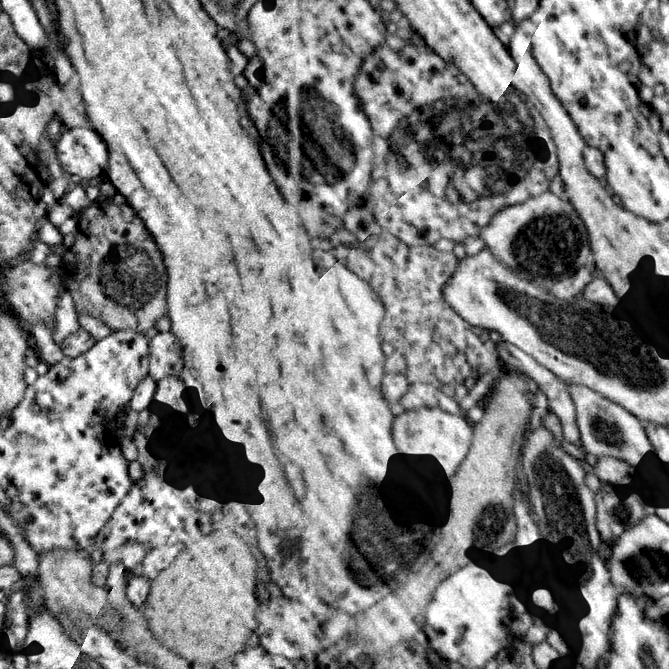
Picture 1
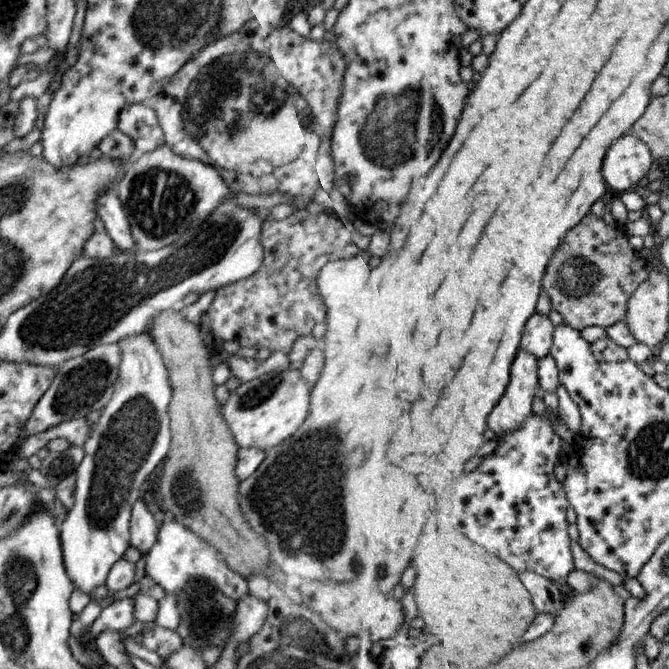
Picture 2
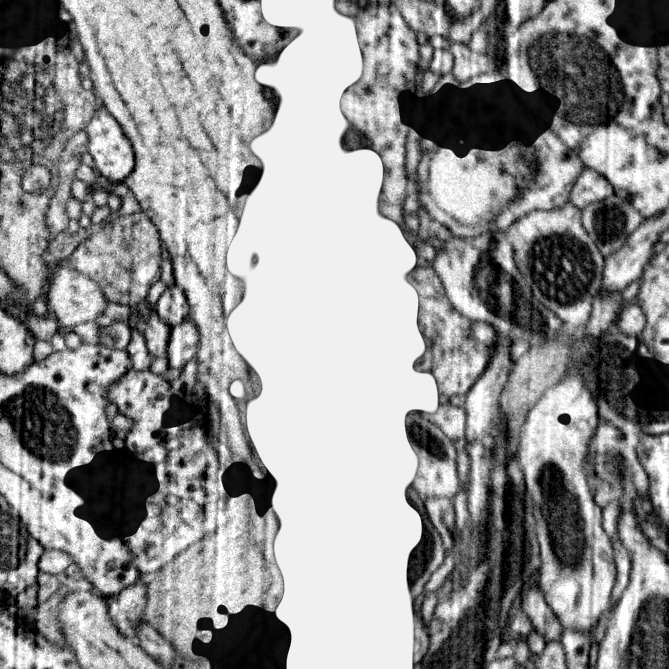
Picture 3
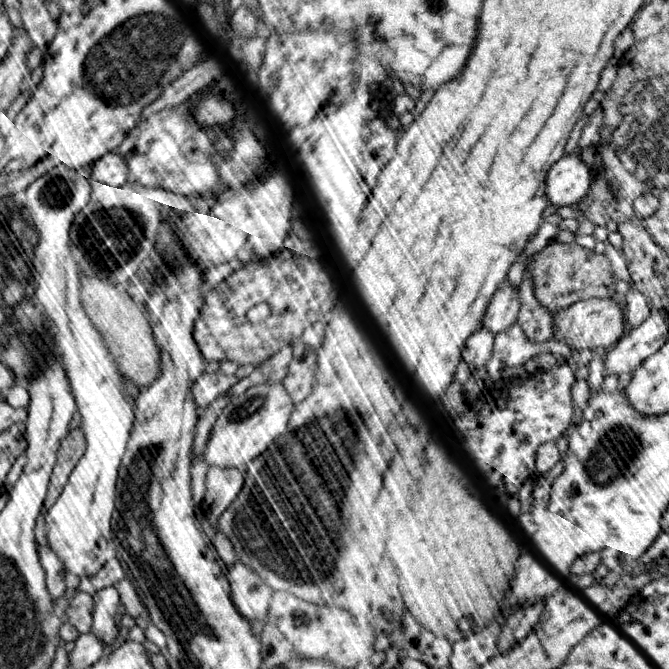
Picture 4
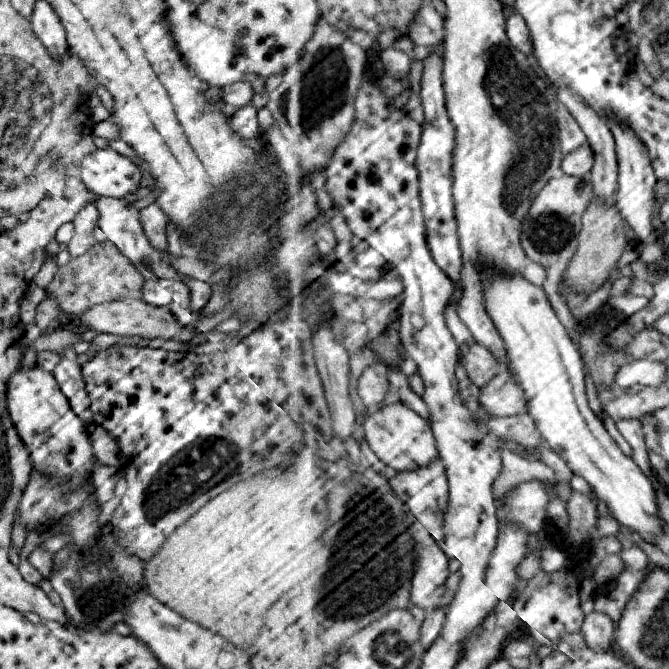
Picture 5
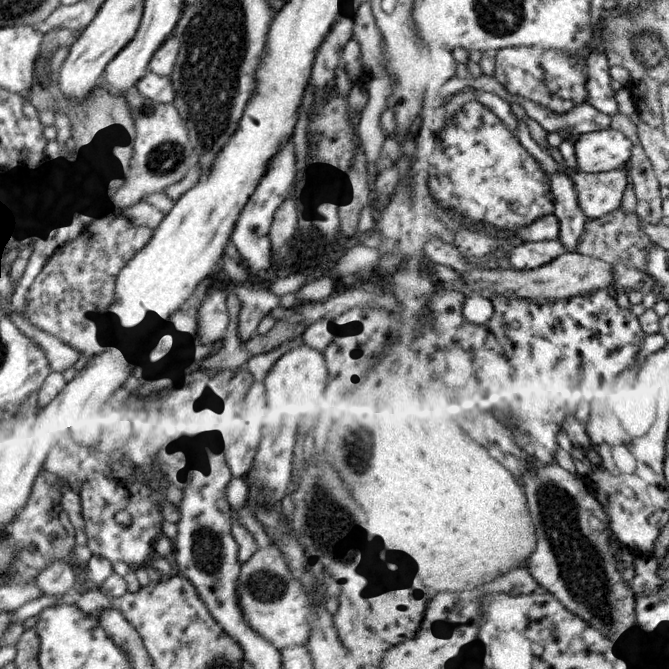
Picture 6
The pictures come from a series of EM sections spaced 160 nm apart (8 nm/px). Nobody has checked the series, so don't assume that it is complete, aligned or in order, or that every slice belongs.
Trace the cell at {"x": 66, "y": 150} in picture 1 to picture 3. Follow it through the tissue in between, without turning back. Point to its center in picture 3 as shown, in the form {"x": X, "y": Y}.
{"x": 107, "y": 145}

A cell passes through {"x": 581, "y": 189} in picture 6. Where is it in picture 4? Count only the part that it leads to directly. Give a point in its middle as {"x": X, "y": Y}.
{"x": 503, "y": 311}

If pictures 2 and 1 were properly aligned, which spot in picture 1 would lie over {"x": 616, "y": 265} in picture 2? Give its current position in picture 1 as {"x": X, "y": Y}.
{"x": 89, "y": 260}

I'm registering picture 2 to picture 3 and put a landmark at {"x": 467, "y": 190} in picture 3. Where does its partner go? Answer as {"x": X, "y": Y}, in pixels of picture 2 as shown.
{"x": 258, "y": 138}

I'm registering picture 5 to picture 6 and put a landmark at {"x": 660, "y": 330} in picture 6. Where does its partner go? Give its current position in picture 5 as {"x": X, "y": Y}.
{"x": 58, "y": 365}

